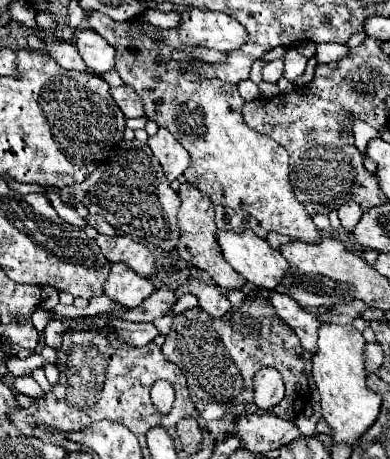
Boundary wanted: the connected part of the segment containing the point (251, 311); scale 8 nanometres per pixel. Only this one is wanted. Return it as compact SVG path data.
M264 297L246 299L240 307L232 307L224 315L224 319L212 319L200 307L194 307L194 309L180 313L170 327L170 333L166 335L166 341L162 345L162 353L166 355L166 359L176 363L182 369L182 373L186 375L192 401L194 401L200 417L206 421L206 427L216 441L222 441L226 437L226 425L230 425L230 429L234 429L234 415L256 411L256 405L252 401L252 377L254 377L254 371L258 371L262 367L274 367L284 375L286 397L274 407L274 415L288 419L288 421L294 421L298 415L302 415L302 411L310 403L308 401L310 387L308 387L308 379L306 379L304 369L306 369L306 363L312 359L312 353L302 349L298 335L286 323L276 323L280 319L274 319L274 317L276 317L274 307Z

